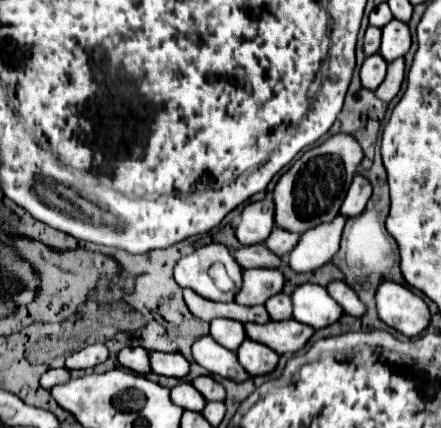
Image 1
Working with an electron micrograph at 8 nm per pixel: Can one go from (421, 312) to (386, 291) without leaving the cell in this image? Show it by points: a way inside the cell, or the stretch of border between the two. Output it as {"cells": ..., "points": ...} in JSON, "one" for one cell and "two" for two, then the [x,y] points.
{"cells":"one","points":[[397,310]]}

